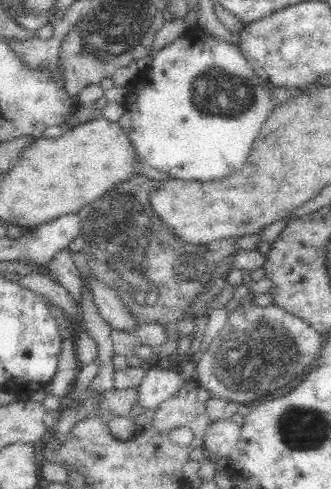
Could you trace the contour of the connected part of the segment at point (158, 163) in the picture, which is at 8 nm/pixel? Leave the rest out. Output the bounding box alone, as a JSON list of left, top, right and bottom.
[126,26,273,182]

